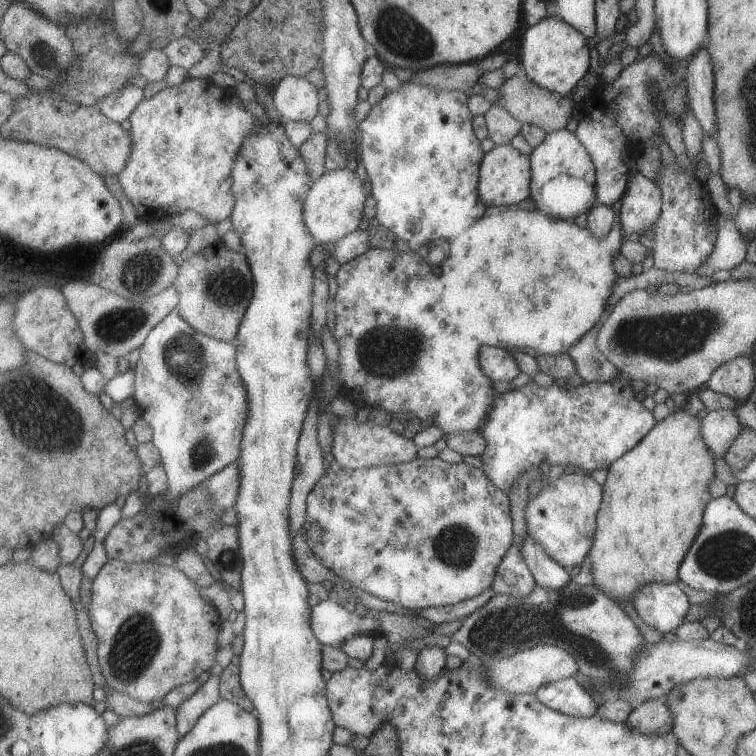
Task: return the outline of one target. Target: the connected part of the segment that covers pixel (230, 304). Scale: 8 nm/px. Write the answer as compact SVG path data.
M223 242L213 243L181 262L174 284L180 294L178 309L199 332L230 343L236 342L243 317L254 299L254 274L243 252L233 252Z

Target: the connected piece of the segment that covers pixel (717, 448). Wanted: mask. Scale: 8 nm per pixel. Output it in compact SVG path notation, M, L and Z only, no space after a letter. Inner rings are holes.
M734 409L709 411L700 421L704 443L715 457L723 456L743 428Z

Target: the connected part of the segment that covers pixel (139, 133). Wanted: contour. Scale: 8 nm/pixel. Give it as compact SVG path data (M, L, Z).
M189 77L180 85L165 87L152 97L144 98L129 118L128 127L133 136L134 146L133 151L131 151L130 162L127 163L123 172L118 174L127 198L132 200L132 203L138 208L141 218L147 218L148 220L165 220L168 216L178 215L185 212L185 210L198 212L214 225L217 222L221 222L221 220L227 220L227 218L232 217L236 205L234 190L232 188L234 183L234 166L242 150L242 144L245 143L246 136L250 135L253 131L257 131L258 124L257 118L241 106L241 99L239 99L234 89L220 87L212 79Z

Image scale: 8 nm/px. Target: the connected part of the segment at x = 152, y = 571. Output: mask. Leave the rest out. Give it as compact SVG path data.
M109 559L95 577L89 613L99 636L99 658L109 686L141 702L163 701L174 688L192 683L217 664L219 610L199 594L197 583L179 567Z

